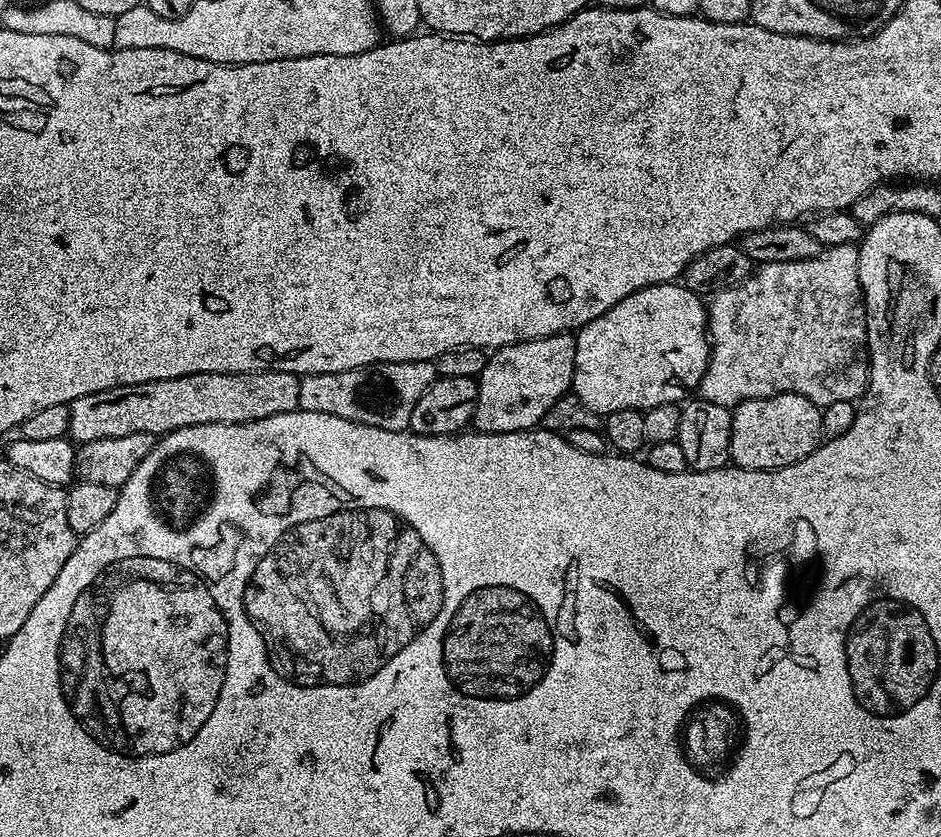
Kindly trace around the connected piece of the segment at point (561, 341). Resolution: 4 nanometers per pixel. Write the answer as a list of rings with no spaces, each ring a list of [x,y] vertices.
[[[572,332],[544,336],[540,340],[527,340],[517,344],[507,344],[495,349],[489,355],[482,374],[476,380],[478,398],[472,415],[472,424],[482,432],[524,432],[537,427],[543,421],[546,410],[558,402],[558,398],[569,395],[574,374],[574,354],[576,338]]]

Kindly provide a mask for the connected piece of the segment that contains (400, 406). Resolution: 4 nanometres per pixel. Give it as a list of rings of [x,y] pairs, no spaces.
[[[431,360],[373,364],[354,370],[303,376],[299,384],[299,409],[308,413],[335,414],[380,429],[405,431],[415,403],[437,378],[436,365]]]

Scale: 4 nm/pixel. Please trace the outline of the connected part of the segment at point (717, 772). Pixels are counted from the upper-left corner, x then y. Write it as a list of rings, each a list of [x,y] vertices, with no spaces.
[[[710,694],[696,700],[686,709],[676,723],[677,747],[681,759],[690,762],[690,768],[704,777],[720,778],[747,757],[747,737],[750,732],[742,710],[732,700]]]

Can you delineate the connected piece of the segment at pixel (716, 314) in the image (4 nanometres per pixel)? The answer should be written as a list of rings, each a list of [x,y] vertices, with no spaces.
[[[842,244],[833,248],[824,248],[816,256],[802,256],[794,262],[770,262],[759,265],[743,284],[736,284],[732,288],[721,288],[707,301],[708,309],[708,339],[710,341],[710,359],[708,373],[702,378],[698,389],[699,395],[706,402],[714,402],[714,406],[732,410],[744,400],[770,398],[778,394],[793,392],[810,402],[814,402],[821,409],[830,406],[830,402],[856,402],[863,397],[868,389],[868,370],[870,357],[868,354],[868,315],[864,309],[864,291],[858,278],[858,258],[860,250],[856,244]]]

